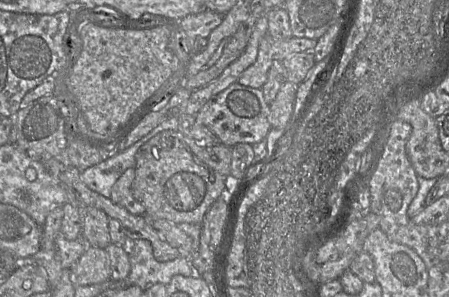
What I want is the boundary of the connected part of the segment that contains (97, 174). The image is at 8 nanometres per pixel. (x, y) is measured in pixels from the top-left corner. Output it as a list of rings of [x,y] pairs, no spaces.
[[[172,117],[157,127],[150,133],[142,137],[139,141],[121,152],[113,152],[97,165],[88,167],[80,171],[80,179],[92,191],[110,198],[112,186],[121,174],[128,168],[134,168],[136,154],[140,147],[157,134],[178,128],[178,117]]]

